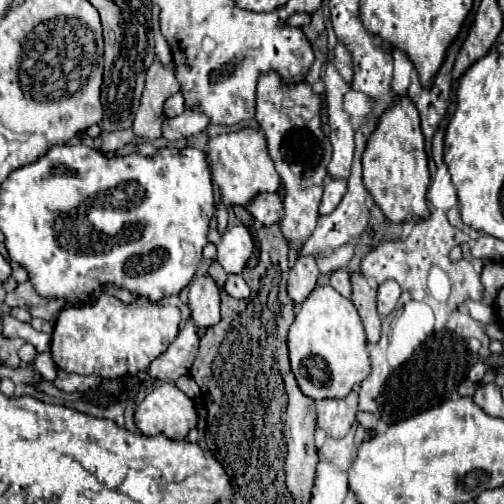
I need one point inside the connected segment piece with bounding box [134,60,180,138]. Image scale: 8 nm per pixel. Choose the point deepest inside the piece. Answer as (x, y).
(160, 81)

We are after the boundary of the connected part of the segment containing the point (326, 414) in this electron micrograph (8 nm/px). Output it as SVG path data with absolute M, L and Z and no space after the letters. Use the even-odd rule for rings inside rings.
M350 392L340 400L318 400L318 428L322 428L332 438L344 438L352 424L356 422L358 412L358 394Z

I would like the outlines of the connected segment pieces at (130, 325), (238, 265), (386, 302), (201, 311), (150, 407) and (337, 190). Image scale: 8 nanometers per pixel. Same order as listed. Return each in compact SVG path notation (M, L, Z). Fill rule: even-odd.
M102 292L90 304L72 304L62 308L52 332L52 358L58 368L74 374L96 374L116 378L146 370L176 338L180 310L170 304L158 304L134 294L134 302L124 304L116 296Z
M240 224L224 232L222 242L218 244L216 260L228 274L240 274L252 252L254 252L254 240L248 228Z
M386 280L384 284L380 284L380 288L378 288L378 312L382 318L386 318L394 310L398 298L400 298L400 286L394 280Z
M208 274L190 282L188 302L198 328L212 328L220 322L220 294L216 282Z
M174 382L156 386L138 404L134 418L144 436L164 434L170 440L184 440L198 420L194 402Z
M326 178L324 180L324 196L320 202L320 214L330 214L342 200L346 192L346 180L336 180L336 178Z

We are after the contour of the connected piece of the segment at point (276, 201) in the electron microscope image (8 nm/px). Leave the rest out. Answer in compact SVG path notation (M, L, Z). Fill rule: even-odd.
M262 192L262 194L258 194L258 196L252 200L252 204L248 206L248 210L250 210L250 214L252 214L258 222L262 222L264 226L272 226L272 224L280 222L280 220L282 220L282 214L284 214L282 198L280 198L276 192L272 192L272 194Z

